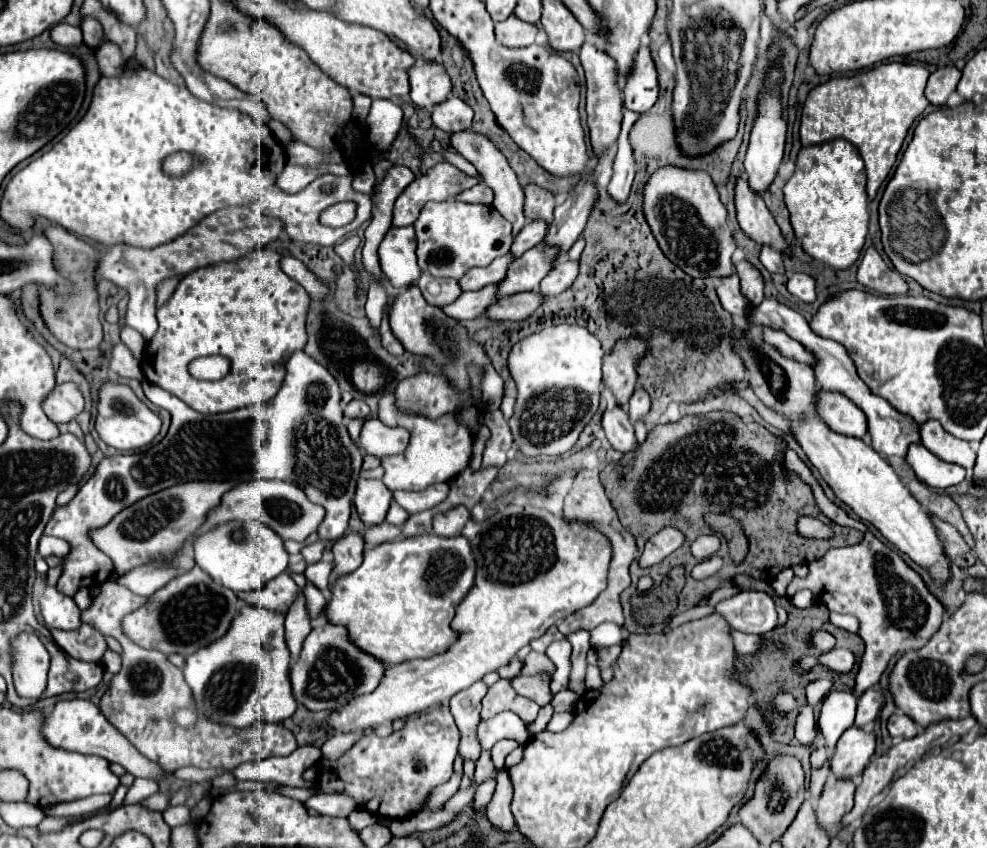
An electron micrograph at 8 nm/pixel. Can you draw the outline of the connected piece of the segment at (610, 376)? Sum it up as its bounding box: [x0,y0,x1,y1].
[602,338,648,406]

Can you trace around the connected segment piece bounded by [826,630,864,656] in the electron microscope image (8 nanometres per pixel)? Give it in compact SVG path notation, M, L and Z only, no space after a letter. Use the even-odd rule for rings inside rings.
M826 630L836 638L836 646L838 648L848 648L854 652L854 656L862 656L864 652L864 642L858 634L850 634L846 630Z

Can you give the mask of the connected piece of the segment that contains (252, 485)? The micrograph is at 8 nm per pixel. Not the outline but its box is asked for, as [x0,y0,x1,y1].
[194,478,324,542]

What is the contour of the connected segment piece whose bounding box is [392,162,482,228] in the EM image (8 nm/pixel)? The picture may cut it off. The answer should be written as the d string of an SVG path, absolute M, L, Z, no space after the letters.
M450 162L436 164L424 176L416 178L398 196L398 200L394 202L394 210L392 210L392 226L400 228L400 226L414 224L420 214L420 208L426 202L430 202L430 200L444 202L444 200L454 198L456 194L464 192L466 188L472 188L481 181L480 175L477 177L466 176Z

